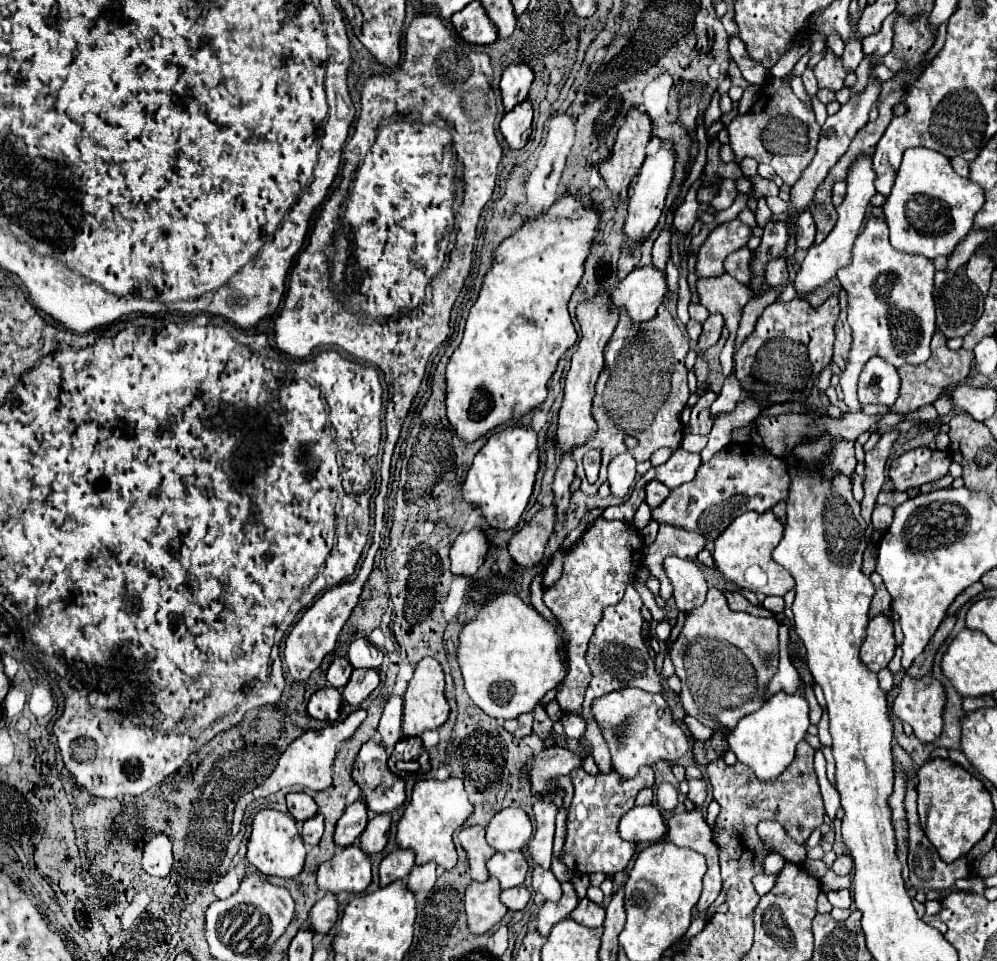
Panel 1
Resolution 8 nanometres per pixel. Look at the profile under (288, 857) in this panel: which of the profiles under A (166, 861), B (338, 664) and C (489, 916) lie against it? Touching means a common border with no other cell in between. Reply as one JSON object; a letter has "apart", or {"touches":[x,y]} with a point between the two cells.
{"A":"apart","B":"apart","C":"apart"}

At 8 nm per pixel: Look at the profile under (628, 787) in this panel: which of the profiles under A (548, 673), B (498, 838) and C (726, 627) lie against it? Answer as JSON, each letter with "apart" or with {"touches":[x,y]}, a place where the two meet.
{"A":"apart","B":"apart","C":"apart"}

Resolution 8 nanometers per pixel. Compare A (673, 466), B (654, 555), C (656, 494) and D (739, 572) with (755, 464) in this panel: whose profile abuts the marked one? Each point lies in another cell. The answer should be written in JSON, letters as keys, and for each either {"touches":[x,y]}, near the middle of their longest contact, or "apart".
{"A":{"touches":[687,481]},"B":{"touches":[685,529]},"C":{"touches":[663,501]},"D":{"touches":[740,515]}}

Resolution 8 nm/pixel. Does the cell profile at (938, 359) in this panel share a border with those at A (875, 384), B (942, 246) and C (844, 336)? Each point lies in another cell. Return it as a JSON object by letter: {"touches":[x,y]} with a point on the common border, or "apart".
{"A":{"touches":[899,387]},"B":"apart","C":"apart"}

